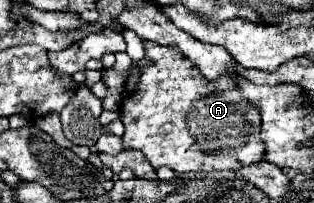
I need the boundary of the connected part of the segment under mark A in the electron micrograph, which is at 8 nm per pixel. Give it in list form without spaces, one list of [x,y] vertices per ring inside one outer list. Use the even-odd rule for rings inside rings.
[[[145,41],[145,49],[147,49],[147,53],[145,53],[143,61],[131,65],[129,79],[127,79],[127,85],[125,85],[125,95],[123,95],[123,105],[121,105],[121,109],[123,109],[123,125],[125,125],[123,149],[139,149],[155,169],[167,165],[167,167],[171,167],[171,169],[177,171],[177,173],[189,173],[189,171],[205,171],[205,173],[207,173],[207,171],[215,171],[215,169],[219,169],[219,171],[221,171],[221,169],[239,169],[239,167],[243,167],[243,165],[251,165],[251,163],[257,163],[257,161],[263,159],[265,149],[263,149],[261,137],[255,137],[255,133],[259,133],[259,125],[261,125],[261,123],[259,123],[259,111],[257,111],[253,105],[249,105],[249,103],[239,95],[239,91],[237,91],[235,83],[231,81],[231,77],[225,75],[225,77],[219,77],[217,81],[207,81],[207,79],[201,75],[201,71],[199,71],[191,61],[187,61],[177,49],[173,49],[173,47],[163,47],[163,45],[155,45],[155,43],[151,43],[151,41]]]

